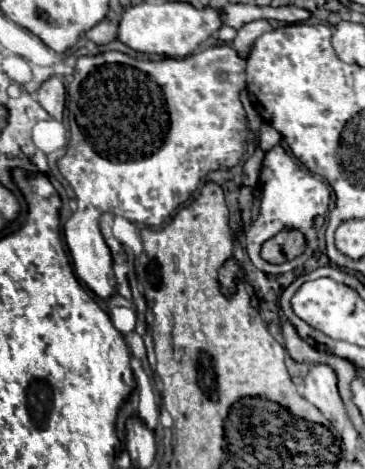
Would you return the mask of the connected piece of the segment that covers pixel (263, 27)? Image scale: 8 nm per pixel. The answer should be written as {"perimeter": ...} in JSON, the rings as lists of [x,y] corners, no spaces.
{"perimeter":[[[255,20],[251,24],[245,24],[237,31],[233,48],[235,48],[240,57],[246,58],[253,42],[255,42],[255,38],[259,38],[259,34],[265,34],[269,30],[271,30],[271,26],[269,26],[267,20]]]}

